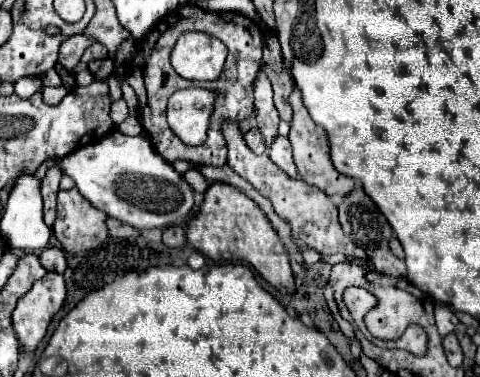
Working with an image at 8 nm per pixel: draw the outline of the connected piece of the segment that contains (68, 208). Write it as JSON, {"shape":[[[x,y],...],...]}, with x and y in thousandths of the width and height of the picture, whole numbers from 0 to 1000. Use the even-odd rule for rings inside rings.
{"shape":[[[160,501],[123,507],[110,623],[144,676],[206,655],[223,634],[223,570],[198,554]]]}

